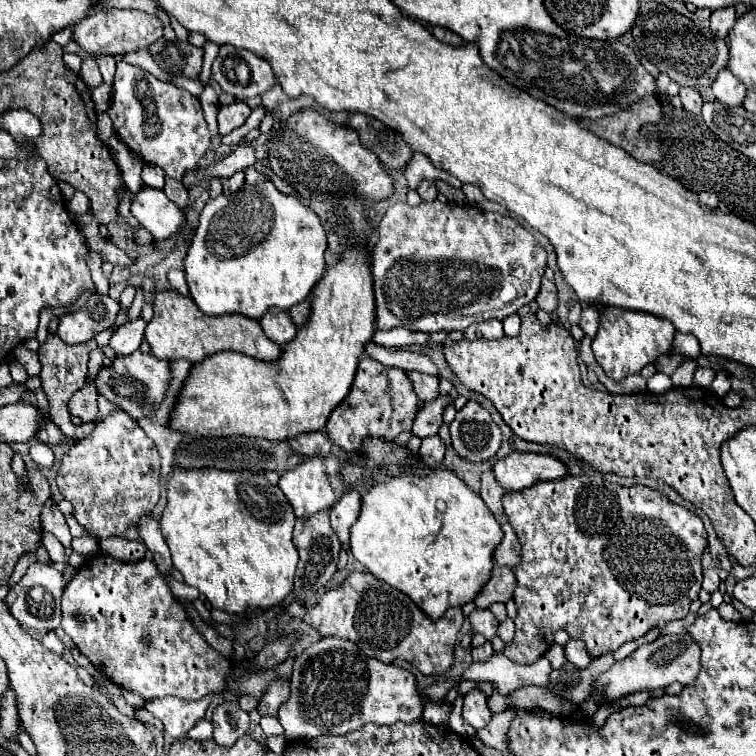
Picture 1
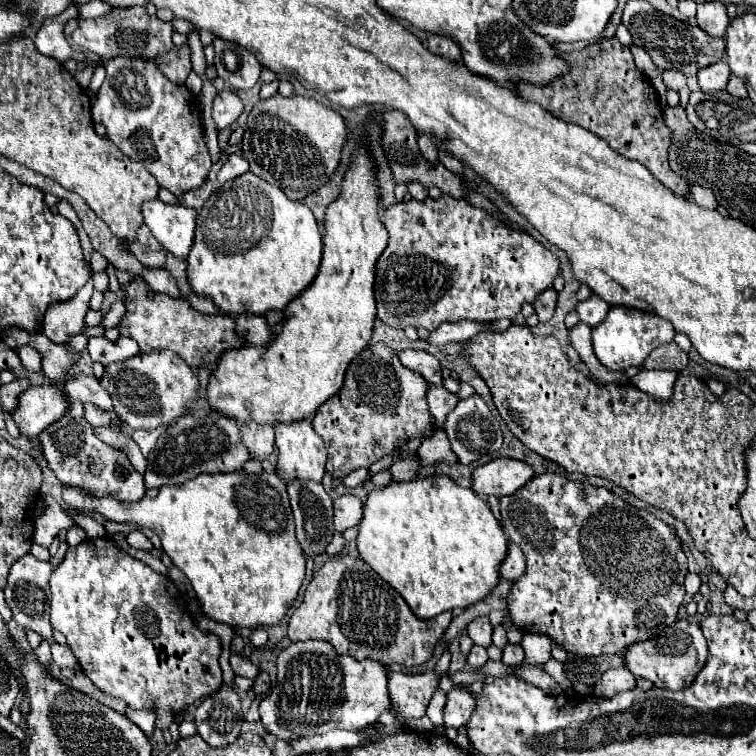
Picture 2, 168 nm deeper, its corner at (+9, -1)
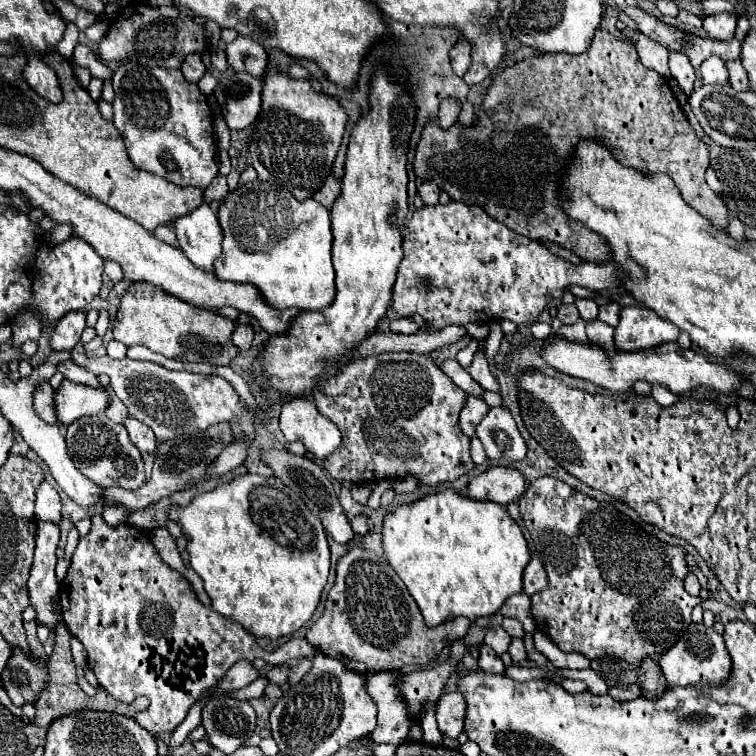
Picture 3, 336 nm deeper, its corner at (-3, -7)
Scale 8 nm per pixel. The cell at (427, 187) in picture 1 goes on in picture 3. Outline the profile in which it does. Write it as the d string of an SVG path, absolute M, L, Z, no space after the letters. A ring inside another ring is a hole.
M424 181L420 187L418 187L418 195L422 197L422 201L426 205L436 205L438 203L438 197L440 197L440 189L436 183L432 181Z

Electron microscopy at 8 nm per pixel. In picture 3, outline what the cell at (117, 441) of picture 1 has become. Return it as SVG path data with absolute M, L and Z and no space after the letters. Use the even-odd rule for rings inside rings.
M74 361L60 363L60 365L58 365L58 371L60 371L66 379L70 379L70 381L74 381L74 383L80 383L80 385L86 385L86 387L92 387L92 389L98 389L98 391L104 389L102 383L100 383L100 379L98 379L94 373L90 373L88 369L76 365Z

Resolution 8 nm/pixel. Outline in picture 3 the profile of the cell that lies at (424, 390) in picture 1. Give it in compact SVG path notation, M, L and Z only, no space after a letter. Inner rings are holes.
M468 397L460 411L460 421L458 421L462 433L468 435L470 439L474 439L476 437L474 427L476 427L476 423L480 423L480 419L486 415L486 411L488 411L488 405L480 397Z

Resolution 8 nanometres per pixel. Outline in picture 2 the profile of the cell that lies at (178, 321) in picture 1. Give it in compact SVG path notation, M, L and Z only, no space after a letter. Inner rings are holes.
M140 277L132 279L126 287L124 305L126 313L118 323L118 331L122 337L132 337L144 353L170 349L180 355L192 369L200 369L214 367L222 353L244 345L234 333L234 317L200 313L186 299L174 299L152 291L150 285Z

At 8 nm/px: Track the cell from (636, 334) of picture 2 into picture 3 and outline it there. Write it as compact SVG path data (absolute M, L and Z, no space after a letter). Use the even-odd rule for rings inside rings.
M634 305L622 309L614 343L618 351L642 351L666 341L676 341L678 335L680 329L672 321L658 317L652 309Z

